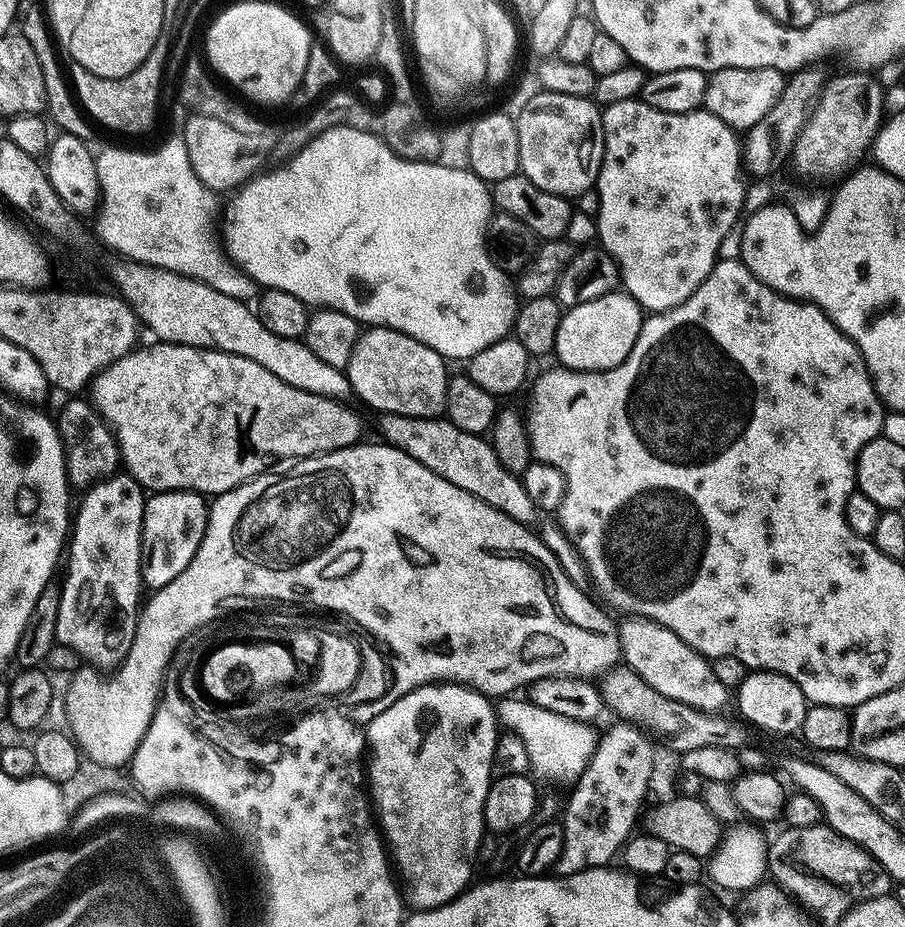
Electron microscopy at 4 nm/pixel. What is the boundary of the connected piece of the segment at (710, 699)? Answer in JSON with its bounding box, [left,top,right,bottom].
[617,614,730,714]

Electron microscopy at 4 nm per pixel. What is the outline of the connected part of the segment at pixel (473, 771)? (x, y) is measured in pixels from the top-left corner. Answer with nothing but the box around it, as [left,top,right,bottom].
[366,682,498,910]

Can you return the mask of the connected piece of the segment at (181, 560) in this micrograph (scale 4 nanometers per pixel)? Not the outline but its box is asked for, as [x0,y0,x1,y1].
[140,492,210,590]

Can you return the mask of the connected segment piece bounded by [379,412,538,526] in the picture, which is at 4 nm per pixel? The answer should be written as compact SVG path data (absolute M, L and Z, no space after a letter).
M385 412L379 419L383 437L392 447L410 454L410 458L414 458L414 462L422 462L426 470L434 470L438 478L454 482L458 490L474 494L474 498L494 506L494 510L506 514L511 520L525 526L534 525L538 510L530 500L530 494L526 494L523 479L498 460L498 454L484 436L466 434L466 430L458 430L458 426L446 418L410 418Z

